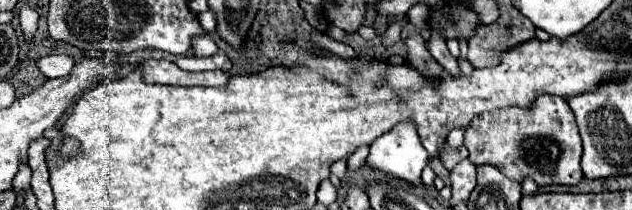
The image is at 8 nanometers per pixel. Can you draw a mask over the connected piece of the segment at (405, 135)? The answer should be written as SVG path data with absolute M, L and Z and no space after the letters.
M411 120L393 126L371 144L367 162L379 170L385 170L405 182L417 186L421 182L421 170L427 166L429 152L423 148L417 128Z

